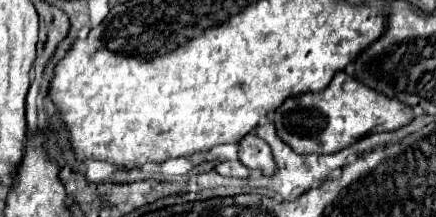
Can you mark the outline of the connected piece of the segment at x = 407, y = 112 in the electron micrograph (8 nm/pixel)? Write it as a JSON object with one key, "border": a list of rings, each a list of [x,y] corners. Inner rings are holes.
{"border":[[[347,71],[335,73],[333,81],[323,91],[291,97],[275,111],[277,135],[295,153],[301,153],[301,155],[337,153],[337,151],[357,143],[361,137],[369,137],[373,133],[397,131],[401,127],[409,125],[409,121],[413,121],[413,119],[415,119],[415,113],[409,105],[405,105],[397,99],[389,99],[389,97],[361,85]]]}

